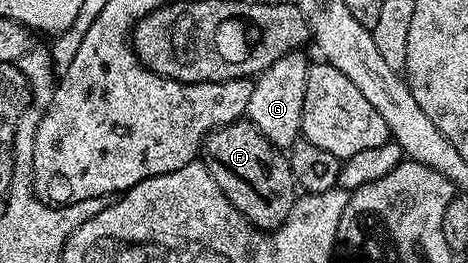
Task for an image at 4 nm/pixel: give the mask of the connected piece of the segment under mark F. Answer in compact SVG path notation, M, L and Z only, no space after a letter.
M240 119L207 134L201 147L201 160L217 181L218 187L225 192L229 204L233 204L239 209L258 230L268 232L277 230L290 216L297 197L297 187L292 176L290 159L278 147L274 147L248 119Z

